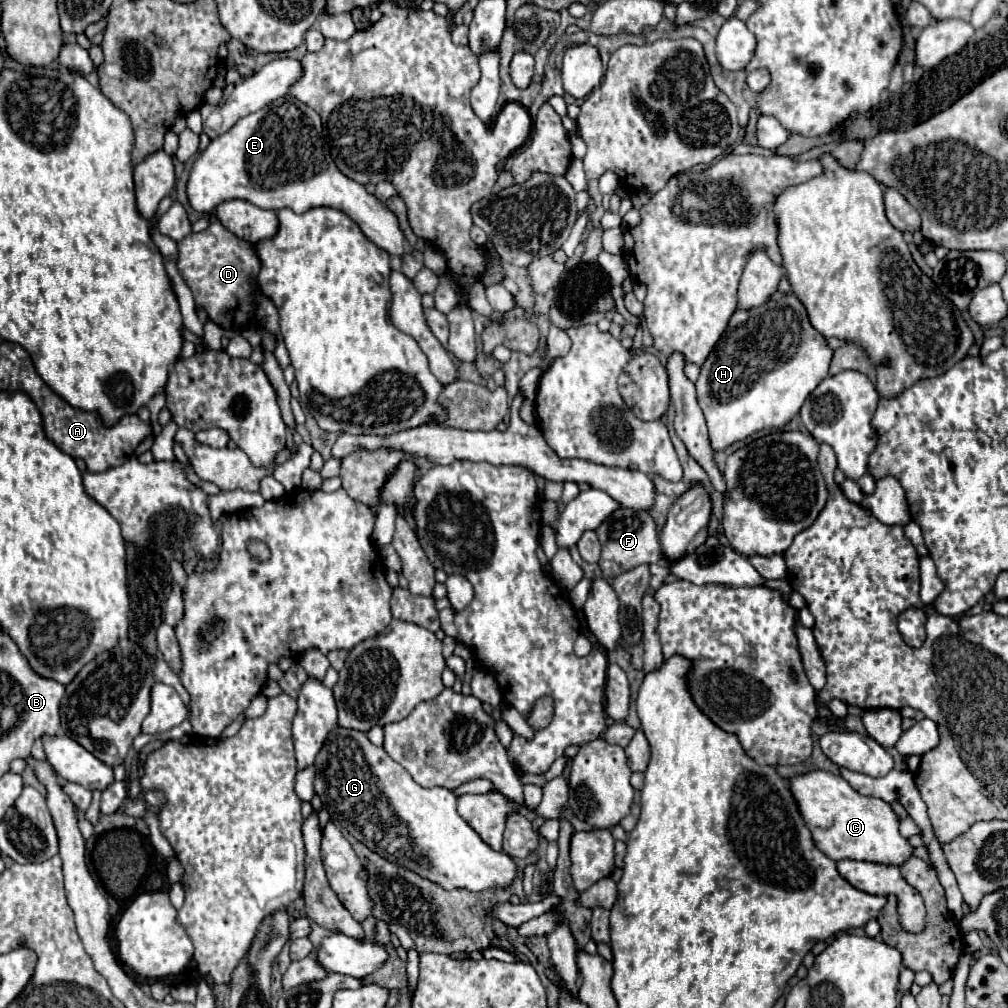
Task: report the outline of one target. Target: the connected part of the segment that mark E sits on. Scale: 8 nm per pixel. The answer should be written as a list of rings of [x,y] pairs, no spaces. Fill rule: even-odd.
[[[285,97],[239,119],[227,133],[209,143],[191,169],[187,197],[191,207],[203,213],[227,199],[245,199],[261,209],[273,211],[289,207],[295,213],[305,213],[321,205],[333,207],[347,213],[377,247],[395,257],[405,255],[405,235],[395,213],[375,195],[367,193],[365,185],[337,169],[319,115],[303,103],[299,109]]]

